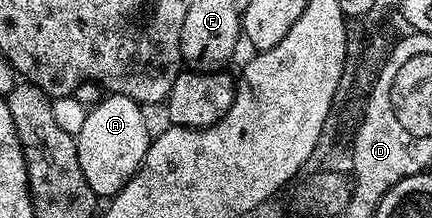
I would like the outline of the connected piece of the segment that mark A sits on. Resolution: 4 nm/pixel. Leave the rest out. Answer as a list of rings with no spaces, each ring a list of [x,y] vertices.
[[[119,93],[103,96],[76,130],[80,168],[98,199],[109,199],[120,192],[142,166],[152,140],[146,117],[137,101]]]

